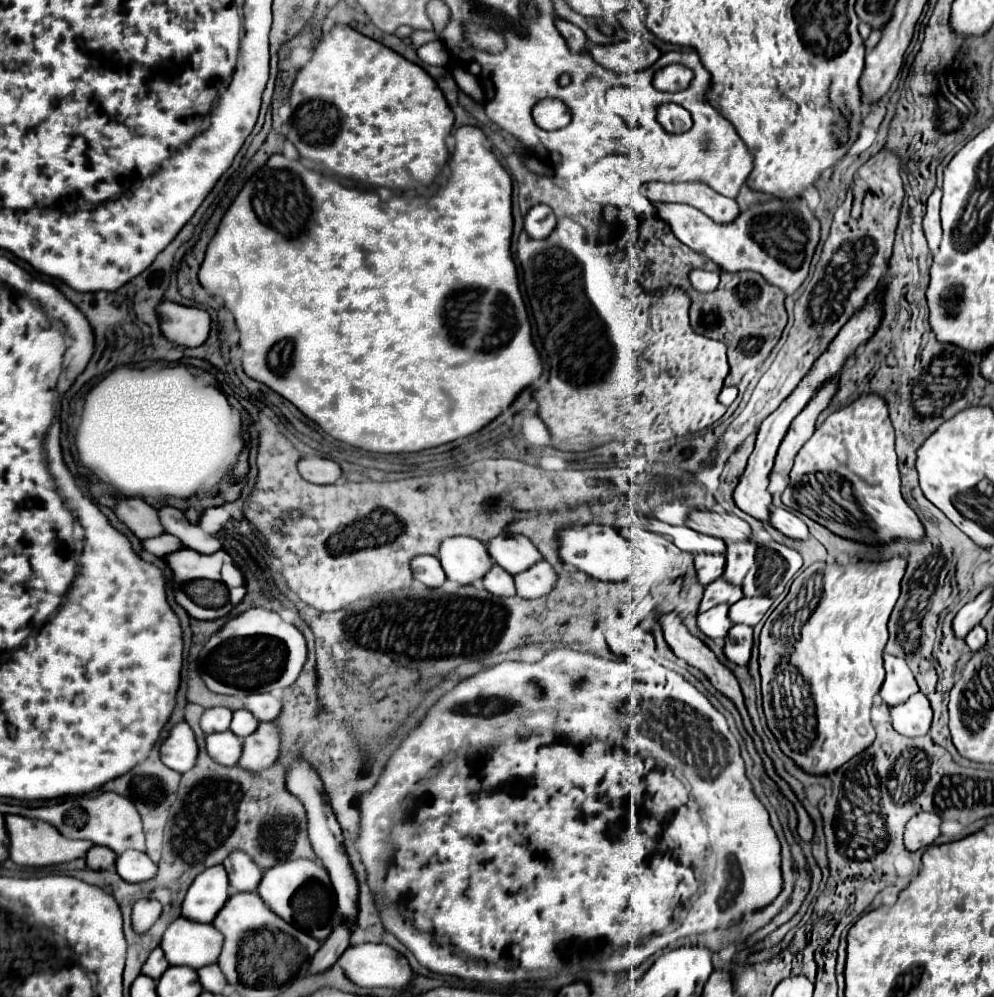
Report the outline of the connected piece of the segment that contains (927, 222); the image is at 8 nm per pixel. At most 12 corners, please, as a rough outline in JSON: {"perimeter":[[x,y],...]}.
{"perimeter":[[935,187],[927,201],[923,231],[933,253],[943,235],[939,221],[941,189]]}

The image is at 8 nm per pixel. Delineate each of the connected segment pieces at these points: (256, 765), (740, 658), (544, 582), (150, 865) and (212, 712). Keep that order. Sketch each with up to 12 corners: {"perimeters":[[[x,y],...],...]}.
{"perimeters":[[[277,721],[243,739],[239,767],[261,771],[279,757]],[[733,625],[723,653],[747,665],[753,649],[753,629]],[[547,561],[515,575],[517,595],[537,599],[555,587]],[[139,851],[117,857],[115,869],[127,883],[157,875],[157,865]],[[205,709],[201,729],[207,735],[227,731],[233,711]]]}

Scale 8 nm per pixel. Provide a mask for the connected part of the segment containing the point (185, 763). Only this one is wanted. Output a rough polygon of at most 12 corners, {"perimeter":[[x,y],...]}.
{"perimeter":[[187,723],[171,729],[161,761],[177,773],[197,761],[195,733]]}

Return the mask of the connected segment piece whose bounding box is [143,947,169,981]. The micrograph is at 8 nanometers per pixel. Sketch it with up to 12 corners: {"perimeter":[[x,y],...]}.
{"perimeter":[[157,949],[143,965],[147,977],[157,979],[167,971],[163,951]]}

